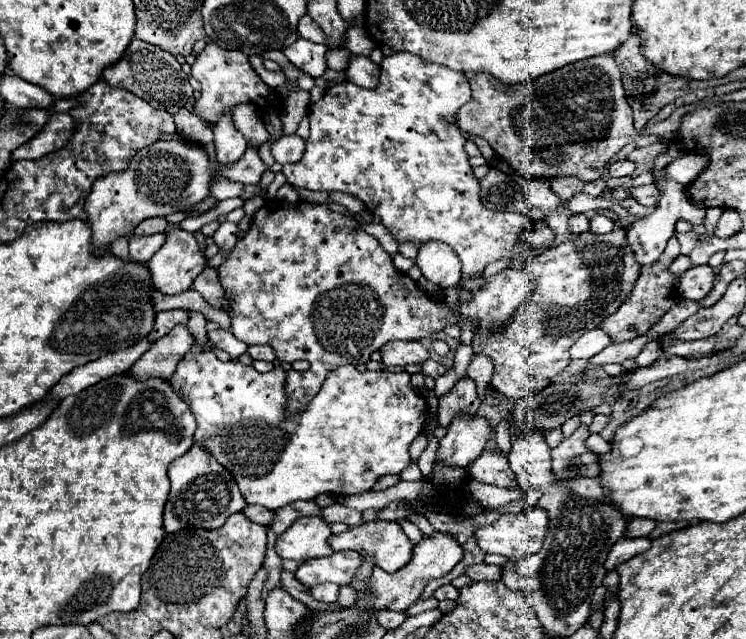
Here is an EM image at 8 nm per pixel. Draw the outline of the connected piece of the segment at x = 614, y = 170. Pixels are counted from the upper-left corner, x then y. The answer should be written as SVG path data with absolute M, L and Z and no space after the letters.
M621 159L621 161L613 161L609 167L611 177L627 177L635 171L635 163L629 159Z

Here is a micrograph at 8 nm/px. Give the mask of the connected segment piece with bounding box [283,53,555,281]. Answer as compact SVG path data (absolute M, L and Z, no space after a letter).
M393 53L383 57L379 87L363 89L349 81L327 87L321 101L311 103L311 135L305 141L303 159L283 165L283 173L291 185L311 191L343 191L365 203L365 207L381 217L397 243L413 243L421 247L429 241L447 243L463 265L463 281L483 273L483 269L499 259L513 259L531 247L551 247L555 231L545 221L529 221L523 213L489 211L479 201L479 179L473 175L469 155L465 153L465 137L457 127L457 111L471 99L471 87L461 71L425 61L413 53Z

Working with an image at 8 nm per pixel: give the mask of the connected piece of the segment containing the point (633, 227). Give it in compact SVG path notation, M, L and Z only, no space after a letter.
M671 143L669 149L667 149L665 153L661 153L661 157L657 157L653 175L655 175L655 179L657 179L659 189L663 191L663 195L661 195L661 199L659 199L659 203L657 203L657 209L655 209L651 215L647 215L647 217L637 219L635 223L631 223L631 225L625 229L625 231L627 231L627 245L631 247L633 257L635 257L635 261L637 261L639 265L653 265L653 263L659 259L659 255L663 253L667 241L673 237L673 229L675 229L675 223L677 223L679 219L687 219L689 223L695 223L695 225L701 225L701 223L705 221L705 209L695 207L695 205L687 199L687 195L683 195L683 185L681 185L681 183L669 183L669 181L663 181L663 179L659 177L661 169L663 169L669 161L673 161L675 157L679 157L679 155L683 155L683 153L679 151L679 147L675 147L675 143Z

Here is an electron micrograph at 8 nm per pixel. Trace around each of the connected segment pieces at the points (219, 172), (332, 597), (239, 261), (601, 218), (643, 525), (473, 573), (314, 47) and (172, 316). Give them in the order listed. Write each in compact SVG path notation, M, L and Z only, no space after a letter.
M177 139L155 141L151 147L141 149L125 171L109 173L93 183L91 193L85 201L85 211L89 213L87 221L91 223L93 231L93 245L97 251L103 251L111 245L111 241L123 237L127 231L133 231L143 219L167 217L171 213L191 209L193 205L201 203L201 199L209 197L215 177L253 185L259 183L265 169L267 167L259 159L255 147L249 147L237 163L217 163L217 169L213 169L207 149L201 145L181 143Z
M331 583L317 585L317 587L311 587L309 593L311 593L313 599L317 599L321 603L335 603L337 601L337 593L339 593L339 585L331 585Z
M277 201L265 203L253 215L253 223L251 223L251 229L247 231L247 235L233 247L233 251L227 255L227 259L219 265L219 281L221 281L223 289L225 289L225 293L231 297L229 317L231 317L231 331L233 331L233 335L237 339L245 341L247 345L259 345L259 343L271 345L275 349L279 361L293 363L297 359L307 359L311 363L311 369L307 369L303 373L297 373L297 371L289 371L287 373L287 383L285 383L287 403L285 403L285 411L295 413L295 415L299 415L301 411L307 409L307 405L313 401L313 397L321 389L323 379L335 367L347 365L347 363L351 363L351 365L367 363L369 357L371 357L371 353L377 351L377 349L381 349L387 341L393 341L393 339L423 339L423 337L429 337L435 331L441 331L445 327L445 323L457 323L455 313L443 301L437 303L427 293L421 293L419 285L415 281L411 281L409 275L405 275L405 273L401 273L401 271L395 269L393 257L389 253L385 253L383 247L377 245L377 239L371 237L371 235L367 235L357 225L357 221L353 221L353 219L349 219L345 215L333 213L331 209L327 209L327 205L317 205L317 203L307 203L307 201L299 201L295 205L279 205Z
M595 215L593 219L591 219L591 231L593 233L607 233L607 231L611 231L615 225L613 225L613 219L609 219L609 217L605 217L605 215Z
M631 517L629 519L629 527L627 527L627 537L647 537L655 527L653 519L645 519L645 517Z
M479 563L479 565L471 565L471 567L467 567L465 575L469 575L473 581L501 581L503 569L501 569L499 565Z
M297 39L291 47L283 49L283 53L287 55L287 59L291 63L295 63L297 67L301 67L305 73L309 73L313 77L321 77L327 69L327 65L325 65L327 47L311 43L307 39Z
M183 309L161 311L161 313L157 313L157 317L155 317L155 327L153 327L151 335L147 337L147 341L153 343L153 341L161 339L161 337L167 335L177 323L187 323L187 319L189 319L189 313L183 311Z

